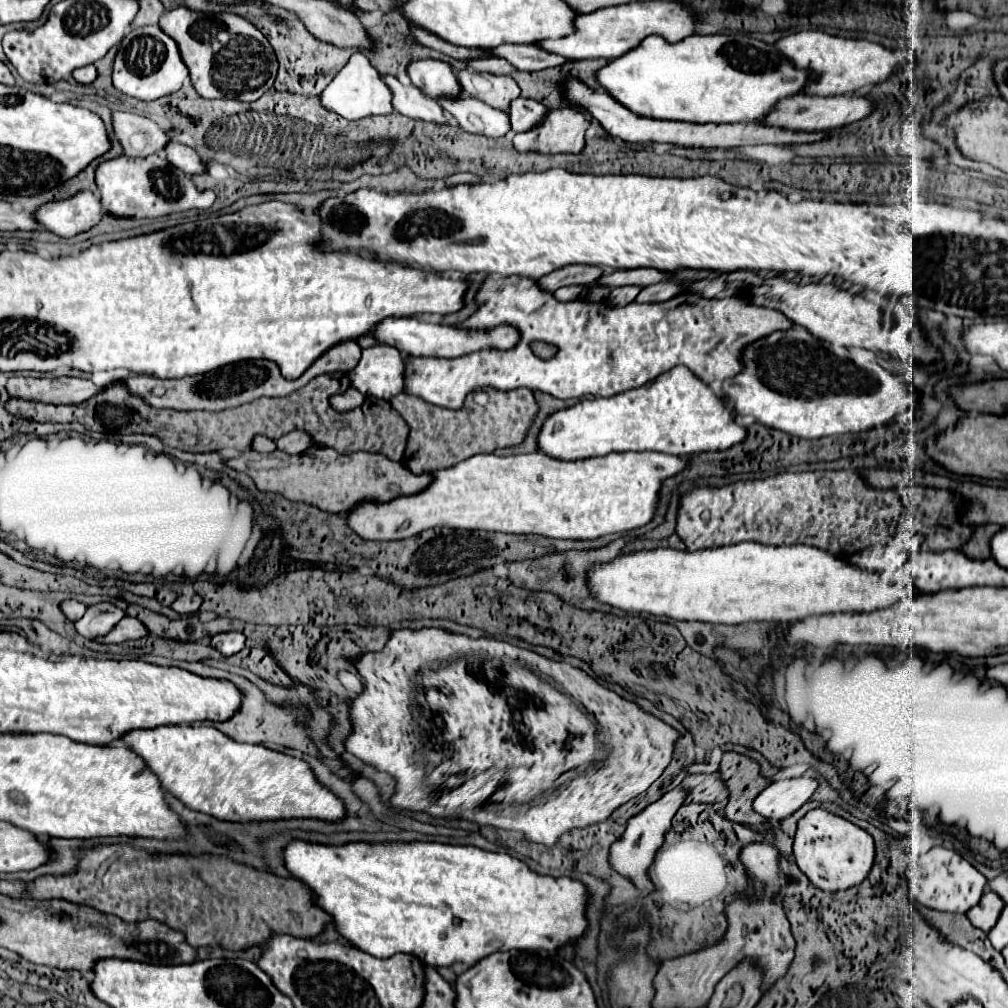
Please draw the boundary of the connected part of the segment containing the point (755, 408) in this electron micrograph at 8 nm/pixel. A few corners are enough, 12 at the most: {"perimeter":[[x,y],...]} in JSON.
{"perimeter":[[807,329],[747,345],[737,415],[803,439],[871,431],[919,395]]}

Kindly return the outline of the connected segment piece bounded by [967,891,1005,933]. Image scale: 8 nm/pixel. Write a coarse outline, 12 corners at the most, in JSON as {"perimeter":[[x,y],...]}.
{"perimeter":[[993,891],[967,911],[973,927],[991,931],[1003,907]]}

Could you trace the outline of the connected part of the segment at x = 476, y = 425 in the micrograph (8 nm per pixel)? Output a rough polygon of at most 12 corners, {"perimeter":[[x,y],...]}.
{"perimeter":[[487,389],[459,411],[403,393],[415,475],[523,443],[531,389]]}

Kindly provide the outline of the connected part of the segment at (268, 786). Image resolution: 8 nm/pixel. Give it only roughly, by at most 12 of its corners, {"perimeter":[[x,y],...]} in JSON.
{"perimeter":[[209,725],[129,731],[161,787],[221,821],[343,821],[301,759]]}

